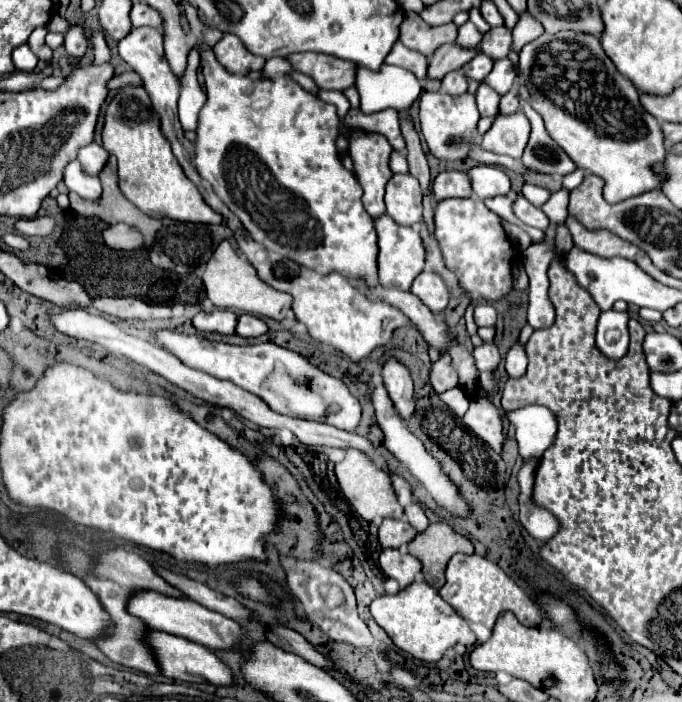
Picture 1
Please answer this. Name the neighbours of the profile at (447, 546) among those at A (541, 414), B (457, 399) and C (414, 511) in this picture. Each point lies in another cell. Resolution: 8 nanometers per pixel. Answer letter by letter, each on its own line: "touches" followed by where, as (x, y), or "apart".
A: apart
B: apart
C: touches (425, 528)

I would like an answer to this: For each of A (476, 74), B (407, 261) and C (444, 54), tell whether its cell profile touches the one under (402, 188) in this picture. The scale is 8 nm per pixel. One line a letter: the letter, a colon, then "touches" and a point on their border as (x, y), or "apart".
A: apart
B: touches (396, 221)
C: apart

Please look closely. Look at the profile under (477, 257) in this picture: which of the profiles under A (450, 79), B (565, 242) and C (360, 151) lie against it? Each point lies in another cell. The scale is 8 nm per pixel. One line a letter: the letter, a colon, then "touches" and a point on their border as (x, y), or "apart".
A: apart
B: apart
C: apart

